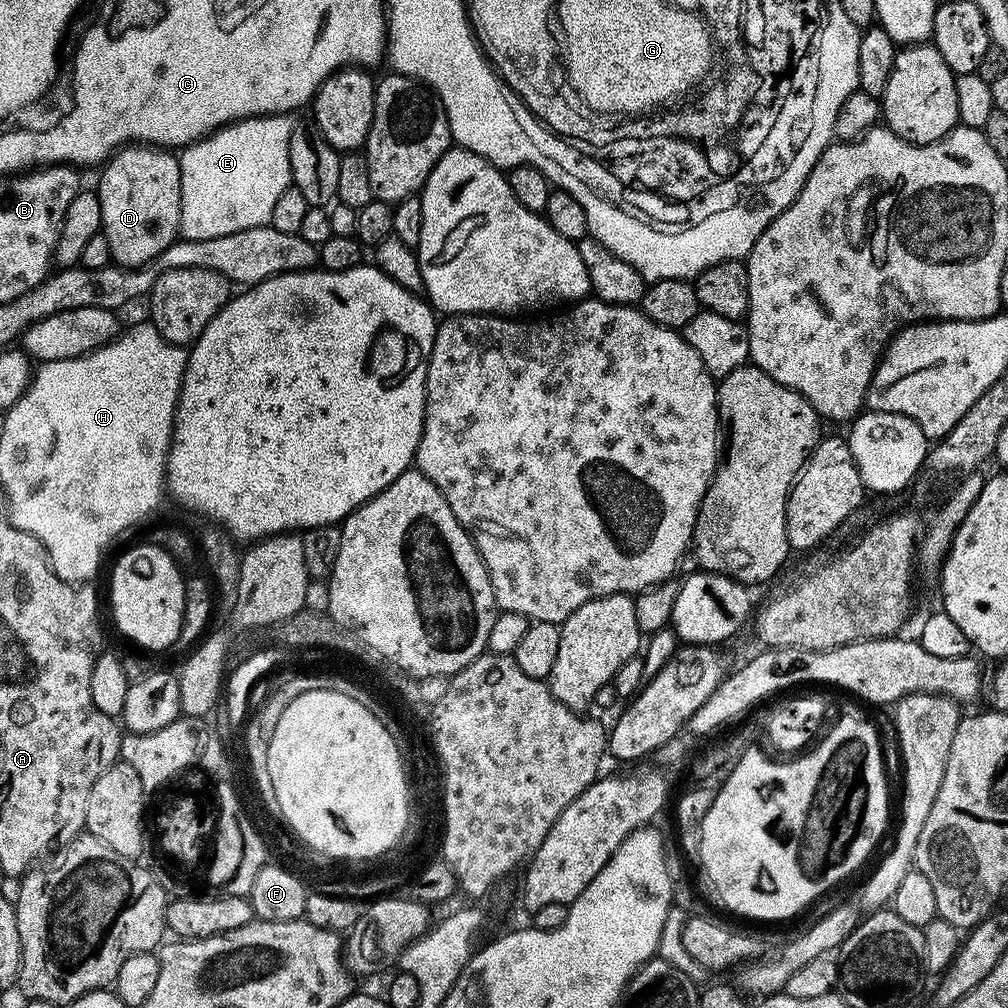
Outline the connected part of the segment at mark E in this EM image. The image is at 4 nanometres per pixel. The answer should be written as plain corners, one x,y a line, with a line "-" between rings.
291,115
250,116
217,128
211,136
187,145
180,158
180,236
185,240
222,238
222,234
238,234
238,230
263,228
274,214
274,202
292,184
290,170

